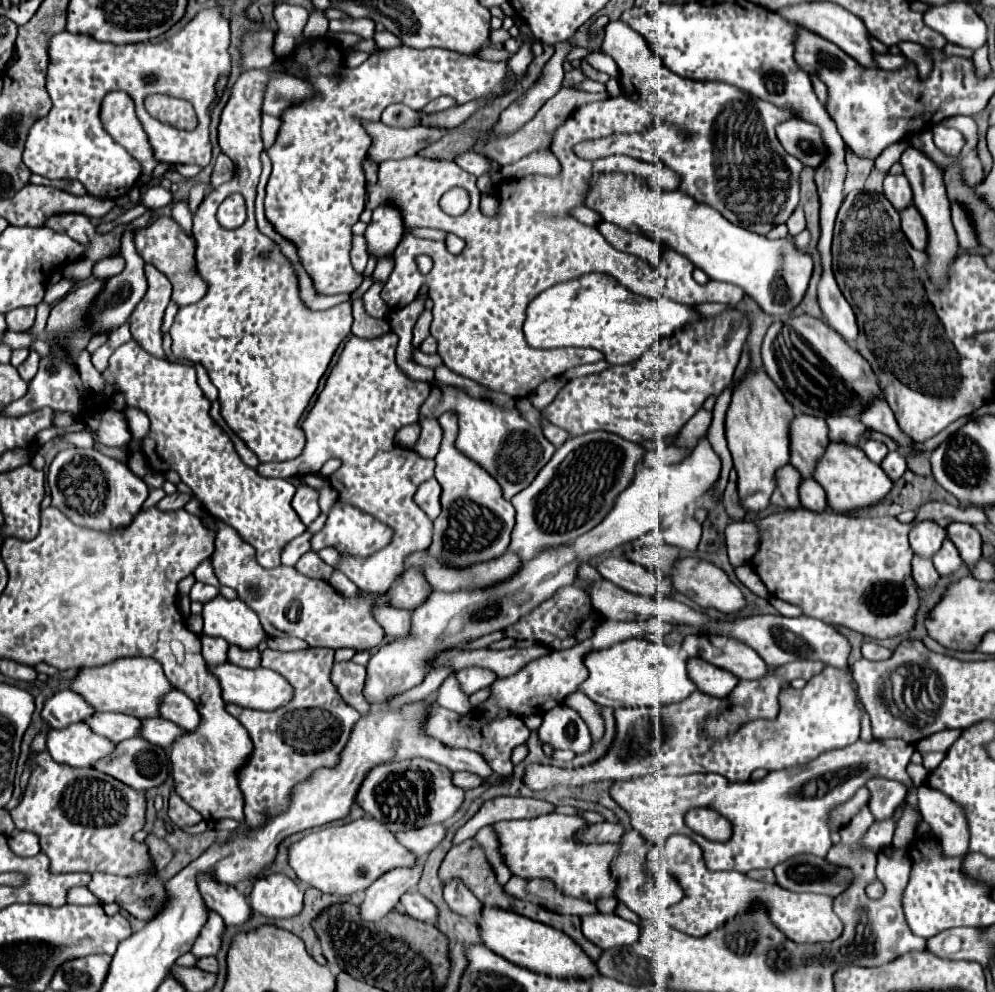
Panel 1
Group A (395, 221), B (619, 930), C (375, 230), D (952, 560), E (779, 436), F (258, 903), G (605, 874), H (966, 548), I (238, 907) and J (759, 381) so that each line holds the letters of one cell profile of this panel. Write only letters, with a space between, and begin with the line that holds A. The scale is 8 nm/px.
A C
B
D
E J
F
G
H
I

